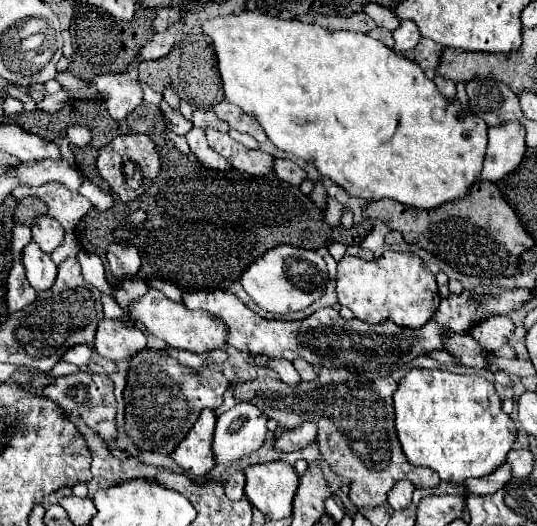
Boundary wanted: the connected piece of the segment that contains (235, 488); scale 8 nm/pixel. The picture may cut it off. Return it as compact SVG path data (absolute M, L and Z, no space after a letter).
M243 472L233 474L233 476L225 482L225 494L227 494L227 498L231 498L231 500L243 498L243 488L245 488L245 474L243 474Z

